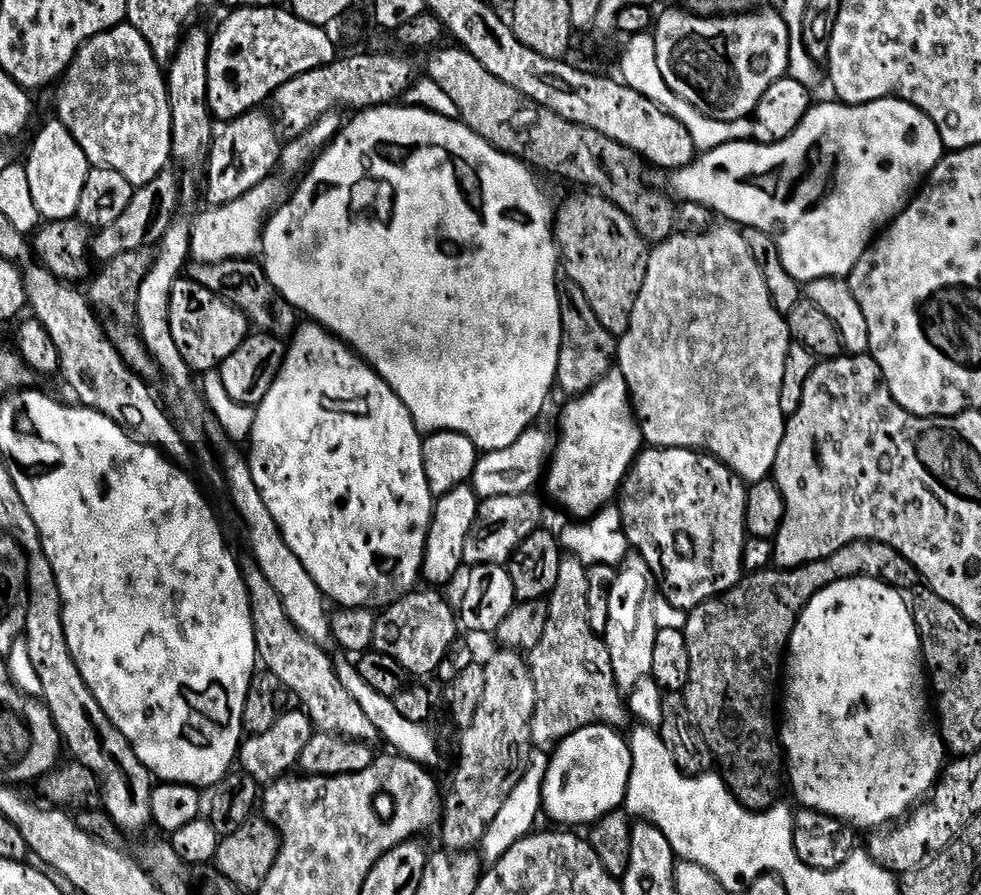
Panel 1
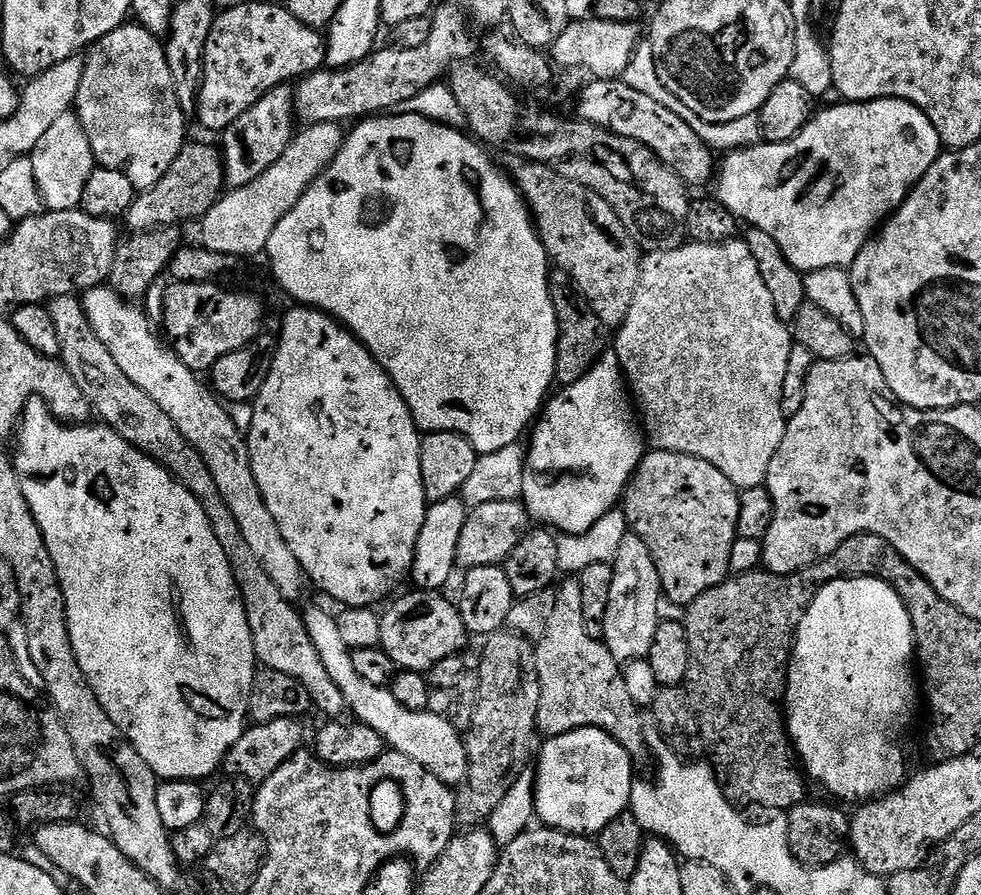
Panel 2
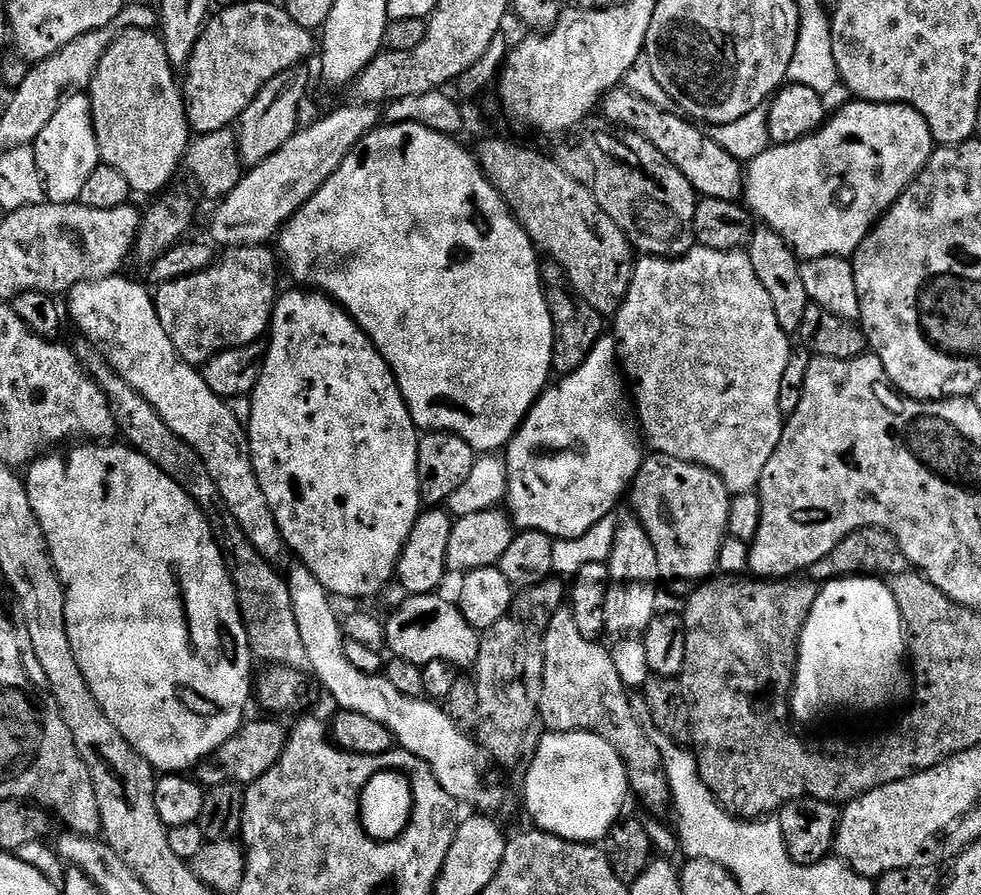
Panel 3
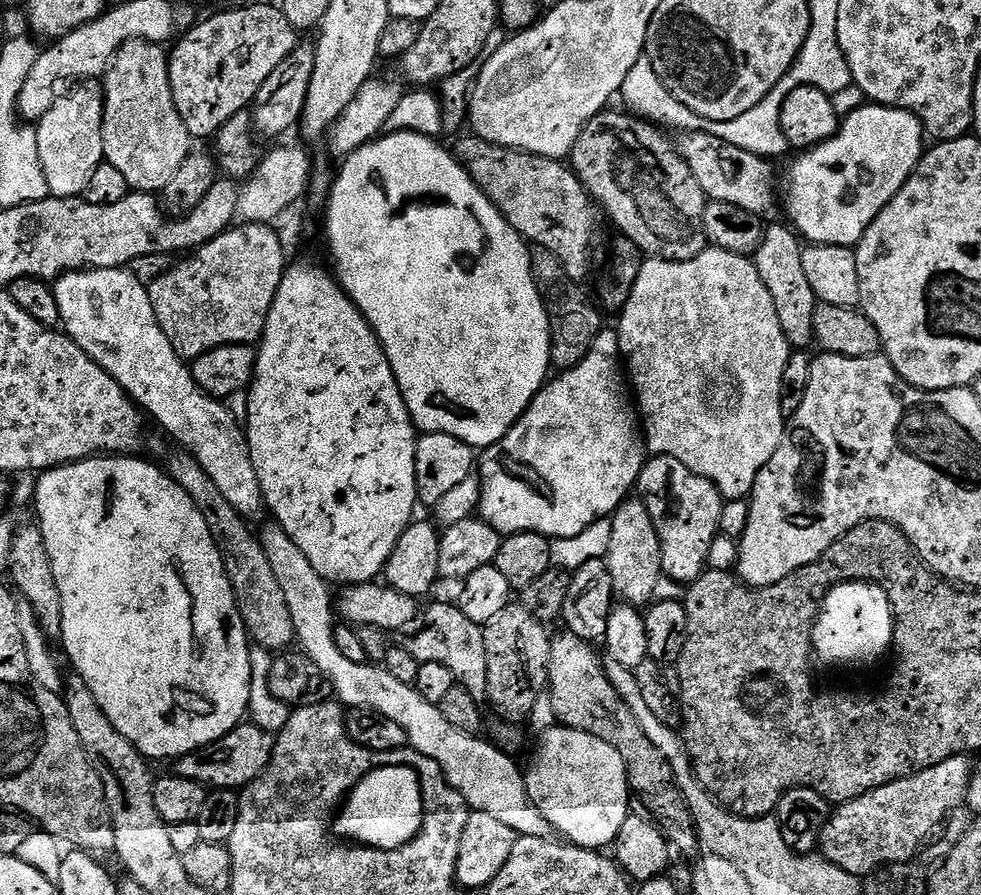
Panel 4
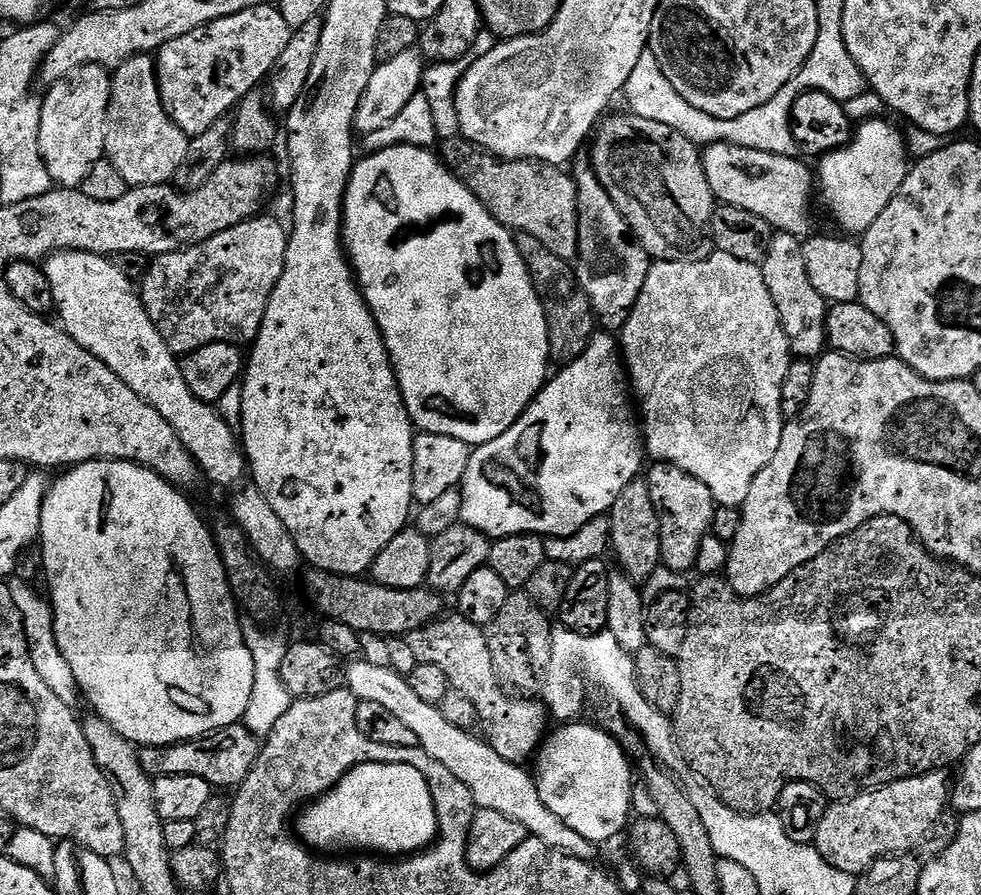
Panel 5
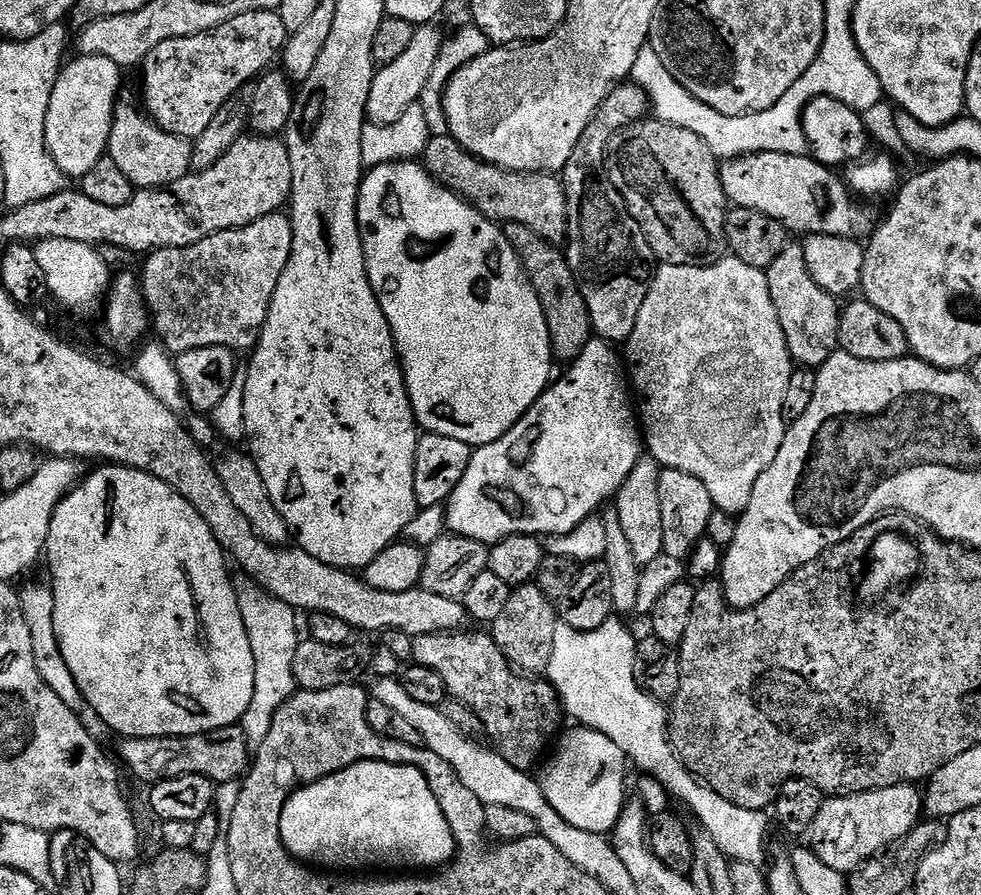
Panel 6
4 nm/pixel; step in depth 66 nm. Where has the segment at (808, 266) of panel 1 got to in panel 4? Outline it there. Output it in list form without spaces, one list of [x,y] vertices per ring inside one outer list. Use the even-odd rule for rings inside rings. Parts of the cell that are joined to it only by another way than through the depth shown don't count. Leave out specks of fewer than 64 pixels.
[[[875,102],[865,103],[864,107],[854,110],[849,116],[843,117],[840,122],[840,129],[831,136],[826,142],[817,144],[816,147],[810,148],[799,153],[800,156],[788,168],[788,185],[782,188],[782,208],[788,211],[787,223],[809,245],[813,244],[829,244],[830,246],[842,246],[843,248],[852,248],[860,243],[860,239],[864,237],[864,231],[870,226],[870,222],[874,222],[874,218],[878,218],[880,211],[889,204],[898,194],[898,190],[902,190],[902,186],[910,178],[910,174],[918,166],[921,156],[926,151],[926,133],[924,125],[914,114],[910,114],[901,108],[886,108],[883,104]]]

